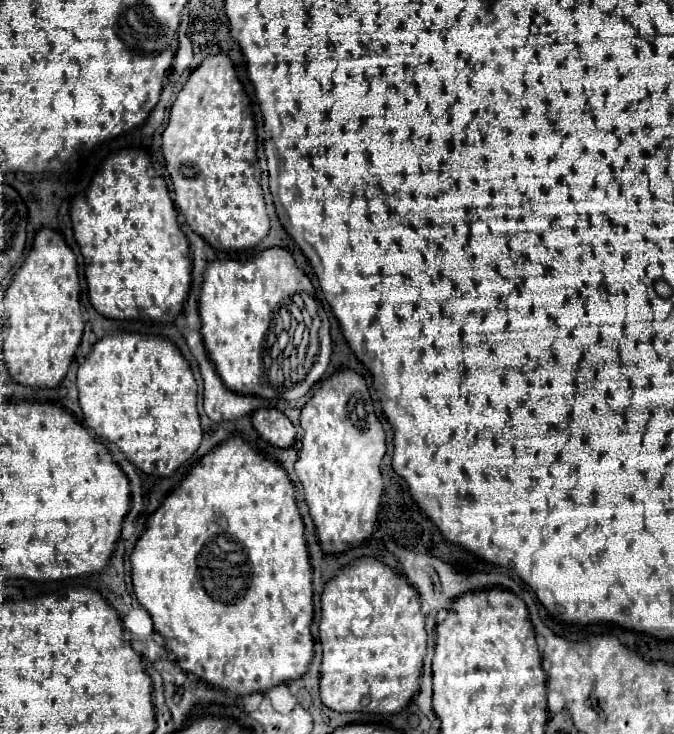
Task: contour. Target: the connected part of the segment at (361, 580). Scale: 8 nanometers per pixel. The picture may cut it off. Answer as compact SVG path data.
M356 557L350 565L336 571L324 585L322 621L320 621L322 665L320 665L320 697L334 711L366 711L396 713L406 707L420 687L422 659L426 653L424 615L420 611L420 595L408 587L408 579L398 575L386 563L374 557Z

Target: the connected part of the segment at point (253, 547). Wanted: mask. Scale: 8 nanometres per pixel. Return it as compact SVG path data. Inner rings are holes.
M232 433L226 441L210 449L200 463L196 463L190 473L180 481L178 489L166 495L162 505L150 515L148 527L144 535L136 541L136 547L130 555L132 563L132 583L134 583L134 595L138 603L150 613L154 621L154 631L160 633L168 641L168 649L176 655L178 665L194 673L198 679L222 687L226 691L232 691L236 695L248 695L248 693L262 693L278 683L288 683L298 677L302 677L308 671L308 663L314 655L314 641L310 635L310 623L314 617L312 607L312 567L308 557L308 547L304 539L304 523L298 513L296 501L294 501L294 485L290 483L286 471L280 463L274 459L264 457L258 449L252 449L244 439L242 433Z

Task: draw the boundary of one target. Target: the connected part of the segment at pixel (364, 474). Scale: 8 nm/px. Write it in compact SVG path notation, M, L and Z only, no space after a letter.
M344 369L322 381L320 387L314 391L312 399L302 407L300 425L304 429L304 437L302 451L298 453L296 461L296 475L304 485L306 503L324 553L342 553L348 547L360 545L374 533L380 497L384 489L380 463L386 453L386 441L382 425L378 423L378 417L374 413L374 403L370 399L364 377L350 369Z

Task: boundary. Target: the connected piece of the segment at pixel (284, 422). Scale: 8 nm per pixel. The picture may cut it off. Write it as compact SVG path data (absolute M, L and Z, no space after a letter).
M256 409L252 413L252 425L266 441L270 441L276 447L290 447L294 443L296 429L280 409Z

